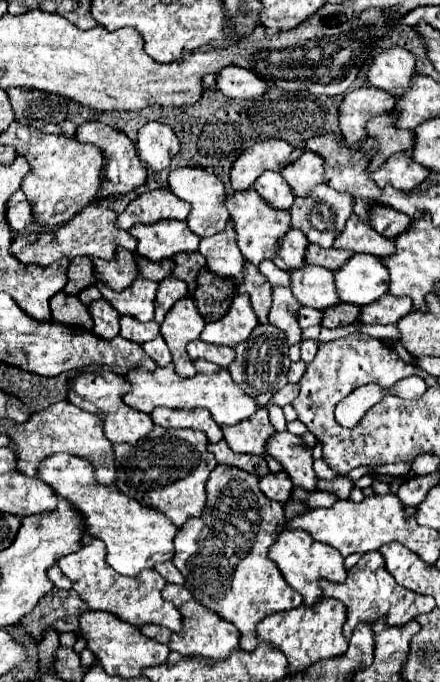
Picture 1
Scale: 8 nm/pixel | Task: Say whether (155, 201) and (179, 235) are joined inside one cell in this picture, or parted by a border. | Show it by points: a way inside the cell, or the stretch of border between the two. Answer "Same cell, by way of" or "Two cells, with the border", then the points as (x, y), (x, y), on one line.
Two cells, with the border (128, 231), (130, 230), (130, 228), (132, 228), (132, 226), (135, 225), (155, 224), (156, 222), (164, 221), (165, 219), (185, 221)

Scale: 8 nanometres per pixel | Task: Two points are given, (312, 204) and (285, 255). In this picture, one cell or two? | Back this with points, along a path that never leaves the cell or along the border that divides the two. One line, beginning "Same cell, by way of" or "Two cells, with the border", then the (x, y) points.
Two cells, with the border (291, 228), (300, 229), (301, 233), (304, 233), (304, 236), (308, 239), (309, 243)

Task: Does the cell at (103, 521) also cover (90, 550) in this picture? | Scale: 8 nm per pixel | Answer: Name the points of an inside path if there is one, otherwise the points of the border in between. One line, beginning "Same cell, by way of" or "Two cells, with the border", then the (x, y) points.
Two cells, with the border (85, 535), (94, 537), (97, 541), (102, 541), (105, 544), (106, 562), (122, 576), (136, 577), (142, 570), (154, 569)

